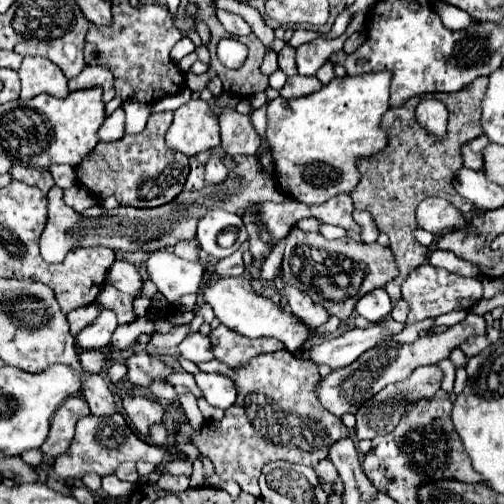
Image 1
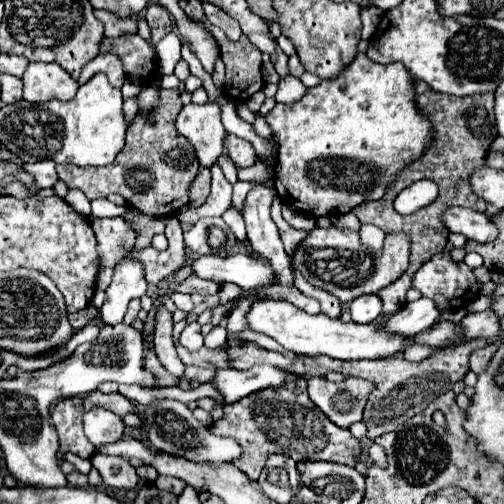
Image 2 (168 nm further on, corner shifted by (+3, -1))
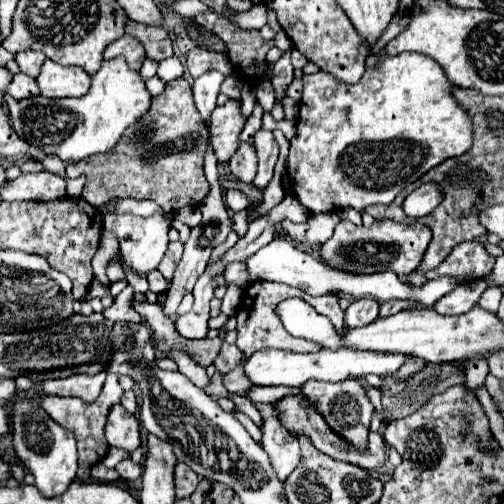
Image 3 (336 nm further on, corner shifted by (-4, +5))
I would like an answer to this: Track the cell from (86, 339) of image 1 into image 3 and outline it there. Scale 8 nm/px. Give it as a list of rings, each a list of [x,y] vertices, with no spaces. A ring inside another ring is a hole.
[[[157,212],[149,218],[141,218],[135,214],[107,214],[103,216],[103,226],[107,232],[113,232],[117,236],[121,258],[129,266],[129,270],[133,270],[137,276],[147,276],[151,270],[159,266],[169,244],[167,232],[171,228],[171,224],[165,220],[163,214]]]

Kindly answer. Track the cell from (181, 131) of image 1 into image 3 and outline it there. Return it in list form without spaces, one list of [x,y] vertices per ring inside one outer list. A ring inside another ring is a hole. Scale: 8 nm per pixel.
[[[227,100],[223,106],[217,106],[211,112],[209,140],[219,162],[229,162],[229,158],[237,150],[243,124],[245,124],[245,118],[239,110],[237,100]]]

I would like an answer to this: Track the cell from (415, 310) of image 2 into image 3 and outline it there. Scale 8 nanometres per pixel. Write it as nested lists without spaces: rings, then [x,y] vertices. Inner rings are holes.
[[[477,280],[473,284],[461,284],[451,294],[445,294],[443,298],[439,298],[439,302],[435,302],[433,310],[437,314],[443,314],[443,316],[463,314],[477,304],[477,300],[479,300],[479,296],[483,294],[485,288],[487,288],[485,280]]]

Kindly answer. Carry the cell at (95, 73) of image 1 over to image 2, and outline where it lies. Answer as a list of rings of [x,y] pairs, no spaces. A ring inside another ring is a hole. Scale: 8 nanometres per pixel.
[[[104,52],[104,54],[98,54],[94,60],[90,60],[84,68],[82,68],[82,74],[80,74],[80,80],[78,84],[86,84],[96,72],[104,72],[108,74],[108,80],[112,82],[114,88],[122,88],[122,78],[126,78],[126,72],[122,70],[122,60],[112,54],[112,52]]]

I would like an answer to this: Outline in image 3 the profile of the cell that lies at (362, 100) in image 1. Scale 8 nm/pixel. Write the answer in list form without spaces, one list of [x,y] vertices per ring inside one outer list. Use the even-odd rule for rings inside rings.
[[[403,52],[397,56],[381,56],[379,62],[373,68],[367,68],[363,78],[357,84],[341,84],[335,82],[335,78],[331,74],[325,72],[317,72],[311,76],[303,76],[303,96],[299,102],[299,116],[297,116],[297,128],[295,128],[295,136],[291,138],[291,146],[289,146],[289,162],[287,162],[287,174],[289,174],[289,186],[291,192],[299,198],[299,202],[311,212],[311,214],[321,214],[321,212],[333,212],[333,210],[341,210],[341,208],[355,208],[355,210],[363,210],[369,204],[391,204],[393,198],[411,182],[415,182],[417,178],[421,178],[427,170],[431,170],[433,166],[441,164],[443,160],[451,158],[451,156],[461,156],[471,148],[471,118],[457,106],[457,102],[451,96],[451,88],[453,84],[447,80],[445,72],[441,70],[441,66],[437,62],[433,62],[429,56],[417,54],[417,52]]]

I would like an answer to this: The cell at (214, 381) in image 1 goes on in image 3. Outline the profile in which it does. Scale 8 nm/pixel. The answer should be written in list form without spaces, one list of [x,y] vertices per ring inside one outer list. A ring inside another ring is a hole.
[[[259,350],[251,358],[245,360],[243,368],[247,378],[255,386],[291,386],[301,388],[309,380],[329,380],[329,382],[341,382],[351,376],[365,376],[365,374],[389,374],[399,370],[399,366],[405,362],[405,354],[377,354],[377,352],[361,352],[361,350],[319,350],[317,354],[293,354],[285,350]]]

